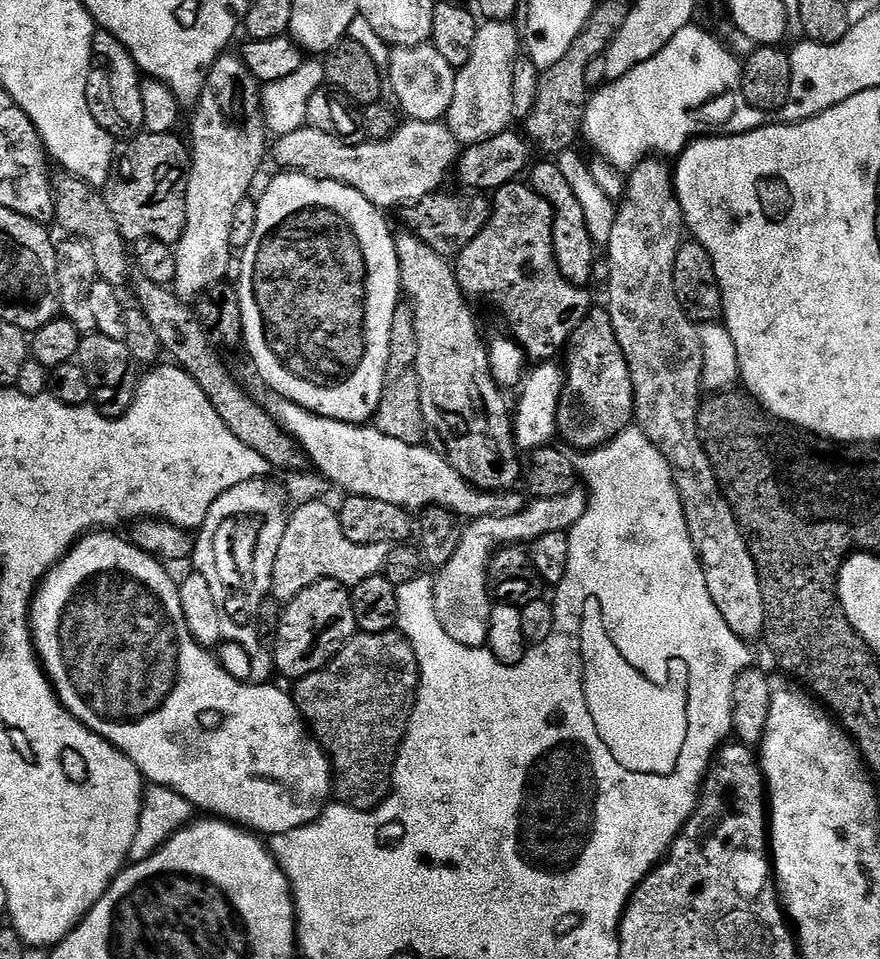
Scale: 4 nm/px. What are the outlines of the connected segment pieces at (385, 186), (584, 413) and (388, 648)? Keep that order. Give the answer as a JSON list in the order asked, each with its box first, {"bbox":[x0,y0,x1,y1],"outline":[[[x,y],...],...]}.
[{"bbox":[270,122,458,210],"outline":[[[408,122],[405,125],[404,129],[393,131],[387,140],[367,142],[357,148],[351,148],[348,145],[351,143],[333,133],[305,126],[279,137],[271,145],[270,156],[281,164],[281,169],[305,172],[320,182],[350,186],[381,210],[403,210],[439,193],[440,183],[451,168],[453,171],[458,160],[456,139],[443,123]]]},{"bbox":[558,311,634,450],"outline":[[[603,311],[596,312],[593,314],[585,315],[584,321],[576,326],[576,331],[572,333],[570,337],[570,349],[572,353],[568,356],[568,368],[566,367],[566,395],[562,400],[562,407],[560,409],[560,415],[558,417],[558,428],[570,443],[576,448],[584,448],[580,450],[595,450],[605,444],[608,441],[620,435],[621,432],[625,431],[631,425],[634,420],[634,405],[632,402],[632,379],[630,378],[630,370],[628,369],[628,363],[624,357],[624,352],[620,348],[620,343],[616,341],[616,332],[612,329],[611,322],[607,315]]]},{"bbox":[294,634,420,812],"outline":[[[356,634],[356,637],[337,656],[335,653],[323,668],[318,669],[317,672],[311,672],[309,676],[303,676],[301,680],[295,681],[294,684],[294,688],[296,688],[296,692],[294,691],[296,709],[300,711],[301,717],[306,721],[316,743],[324,749],[324,753],[332,762],[335,799],[340,799],[337,801],[343,807],[352,809],[353,812],[371,812],[388,795],[392,769],[396,763],[400,746],[404,743],[404,733],[408,730],[408,719],[412,717],[412,705],[416,703],[416,689],[420,686],[420,668],[416,665],[416,655],[410,646],[410,642],[403,638],[397,638],[397,640],[388,639],[392,638],[385,634]]]}]

